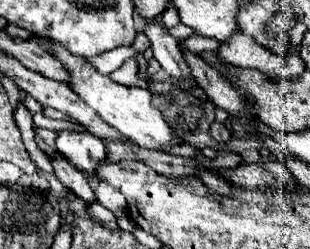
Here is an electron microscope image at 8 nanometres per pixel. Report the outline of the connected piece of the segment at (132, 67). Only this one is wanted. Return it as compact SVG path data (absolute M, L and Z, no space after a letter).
M128 58L118 70L114 70L110 74L110 78L118 84L124 84L124 86L140 86L140 88L146 88L146 82L144 80L138 80L138 64L134 58Z

